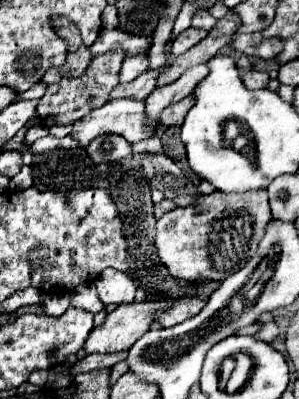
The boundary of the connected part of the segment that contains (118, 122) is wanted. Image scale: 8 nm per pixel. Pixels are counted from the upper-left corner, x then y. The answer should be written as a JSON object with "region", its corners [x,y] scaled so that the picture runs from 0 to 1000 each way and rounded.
{"region":[[[368,251],[254,301],[241,341],[288,371],[308,346],[341,336],[415,341],[435,361],[522,341],[535,306],[495,306],[482,286],[482,251]]]}

